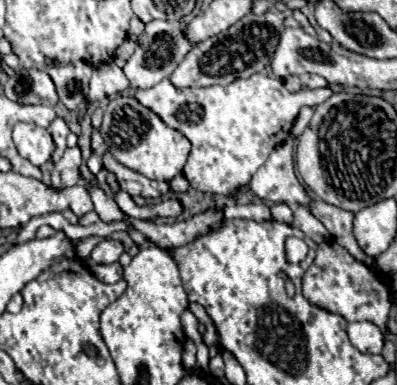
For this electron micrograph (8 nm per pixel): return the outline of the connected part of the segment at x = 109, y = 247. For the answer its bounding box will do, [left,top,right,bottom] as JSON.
[84,240,124,266]

